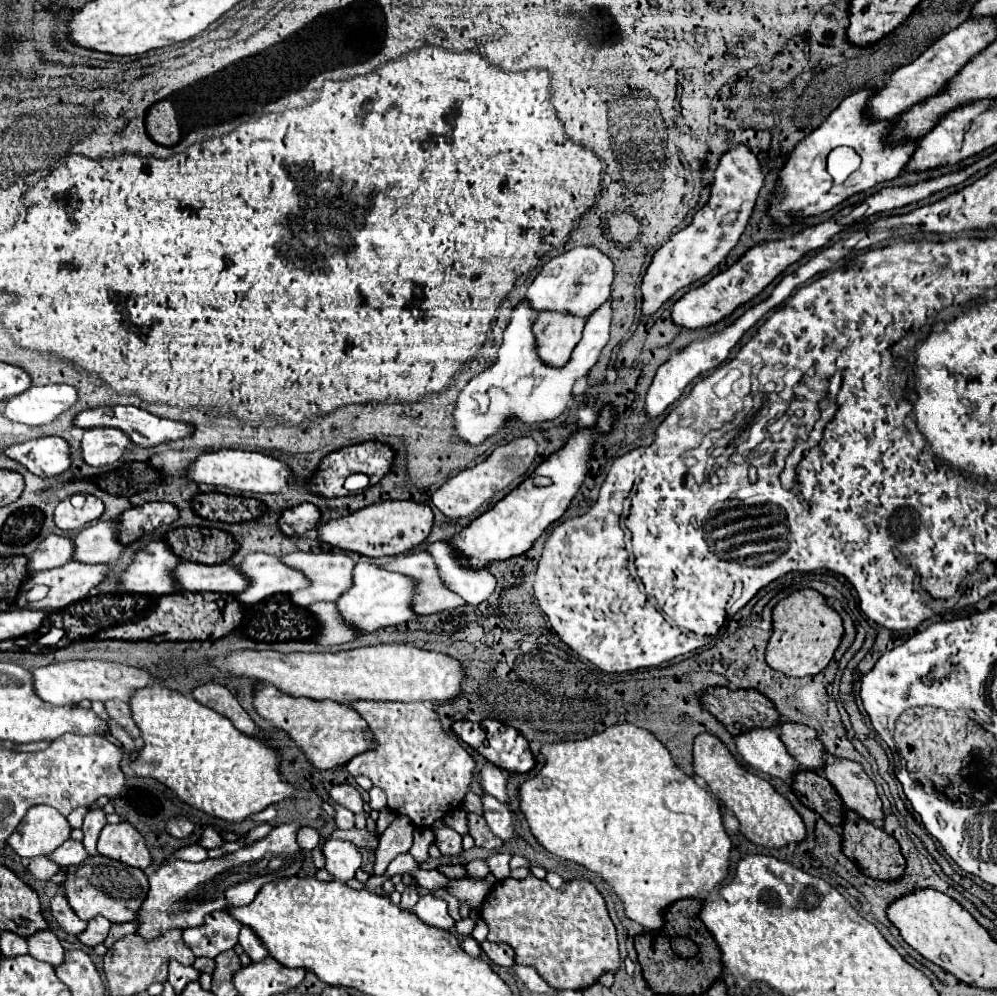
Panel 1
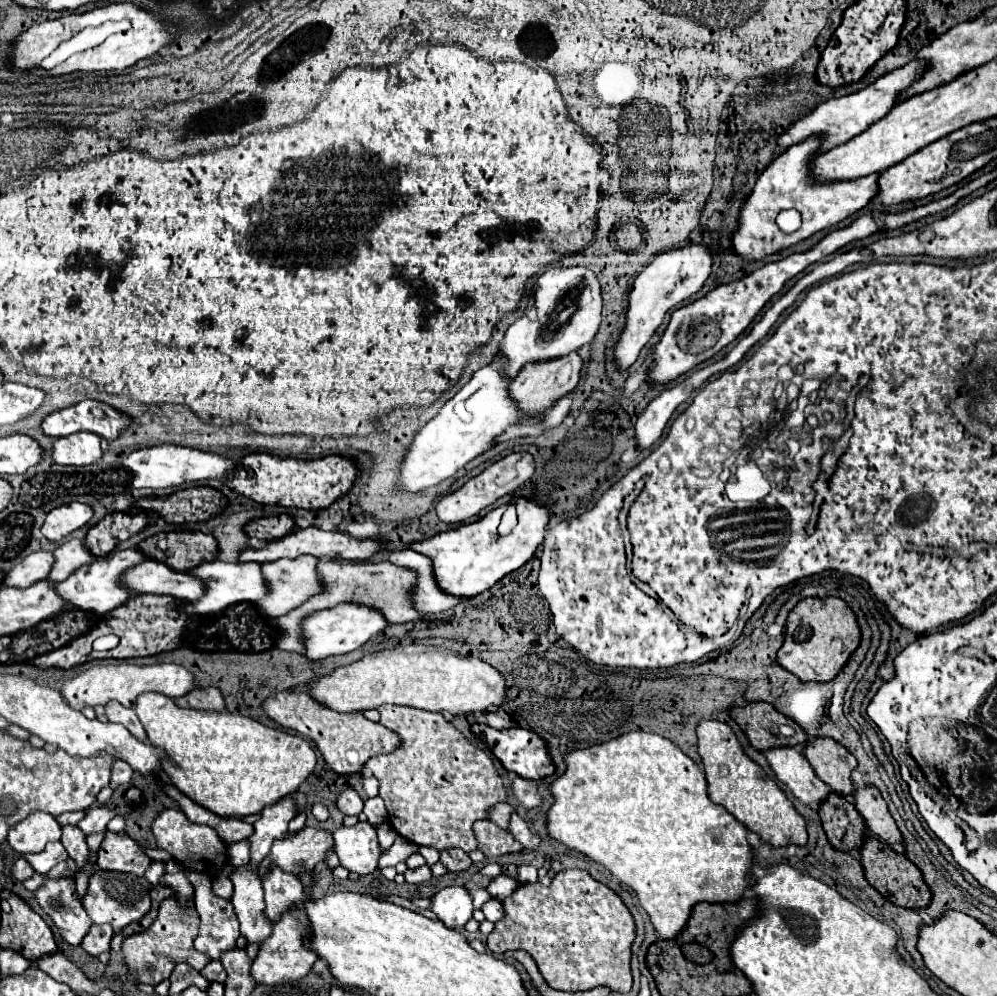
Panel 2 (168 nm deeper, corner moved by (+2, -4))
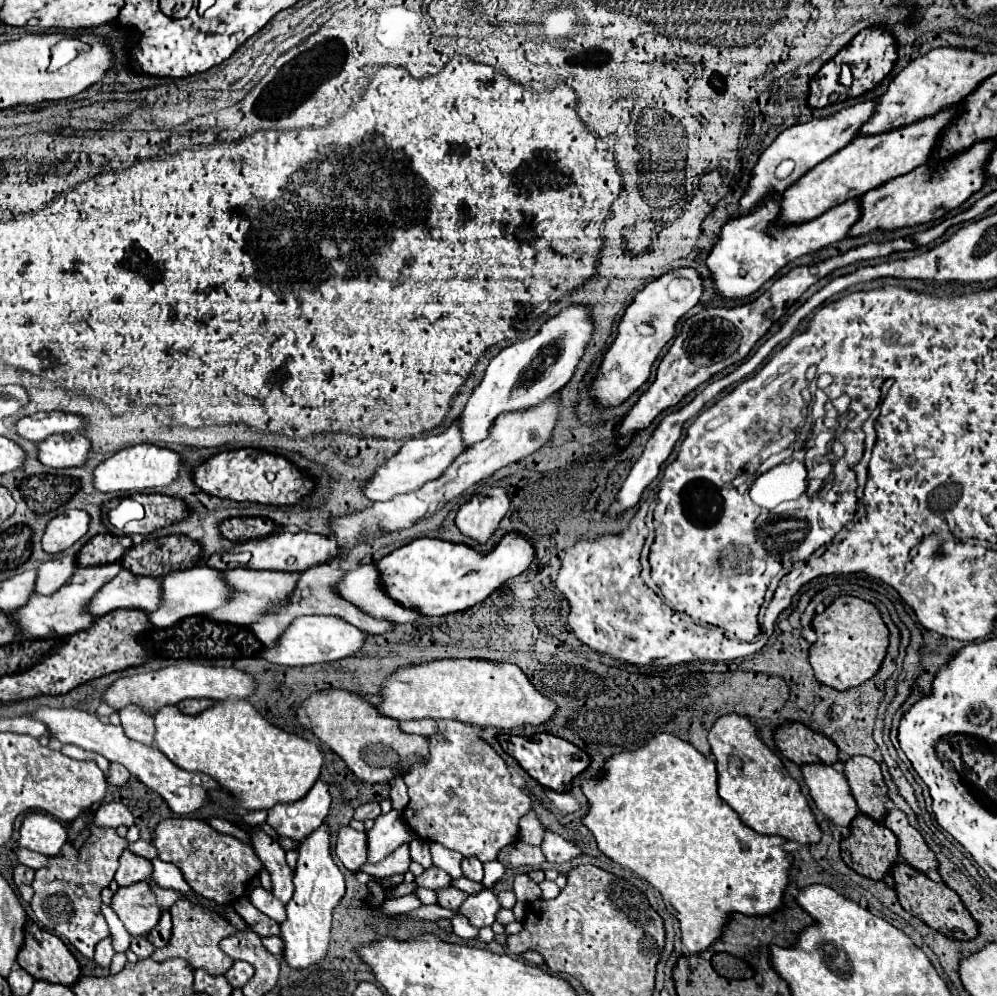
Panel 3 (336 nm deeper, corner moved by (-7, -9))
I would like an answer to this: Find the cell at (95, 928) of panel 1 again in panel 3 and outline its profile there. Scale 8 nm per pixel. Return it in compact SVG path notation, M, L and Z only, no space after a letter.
M106 938L106 940L102 940L102 942L96 946L96 954L94 954L94 960L96 960L100 966L108 968L108 966L110 966L110 960L112 960L112 956L114 956L112 938Z

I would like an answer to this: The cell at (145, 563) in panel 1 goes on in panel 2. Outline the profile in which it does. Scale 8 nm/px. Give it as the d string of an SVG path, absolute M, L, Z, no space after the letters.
M129 547L129 549L123 549L119 553L113 553L113 555L105 557L105 559L101 559L101 561L95 561L93 565L85 565L83 569L77 569L67 581L63 581L63 583L57 585L59 595L67 603L71 603L71 605L75 605L79 609L95 611L99 615L105 615L105 613L117 609L119 605L123 605L127 601L127 597L133 597L135 595L129 587L125 587L121 583L121 577L123 577L123 573L127 569L143 563L145 559L147 557L143 557L143 553L137 547Z

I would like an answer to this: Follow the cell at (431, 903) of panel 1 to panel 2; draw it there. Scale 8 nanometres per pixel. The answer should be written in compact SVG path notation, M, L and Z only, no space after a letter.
M445 887L429 901L429 911L433 911L437 919L443 921L449 929L459 929L471 919L473 905L465 887Z

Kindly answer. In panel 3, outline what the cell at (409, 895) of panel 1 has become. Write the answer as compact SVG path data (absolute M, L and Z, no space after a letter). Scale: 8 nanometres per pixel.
M436 866L424 870L424 874L416 878L416 882L418 882L422 888L430 888L430 890L446 888L446 886L450 886L450 880L452 880L452 878L450 878L444 870L440 870L440 868L436 868Z

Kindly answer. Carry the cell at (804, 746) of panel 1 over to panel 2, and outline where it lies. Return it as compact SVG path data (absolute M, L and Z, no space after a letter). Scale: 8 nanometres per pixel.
M817 737L805 743L803 755L811 763L815 775L823 783L827 783L835 793L853 793L855 787L851 783L849 773L855 769L857 761L843 745L829 737Z

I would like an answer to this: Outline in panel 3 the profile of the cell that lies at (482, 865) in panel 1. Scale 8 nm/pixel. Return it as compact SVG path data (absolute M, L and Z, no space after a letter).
M518 874L514 880L514 894L518 900L524 902L534 902L538 898L542 898L542 890L540 886L528 876L528 874Z

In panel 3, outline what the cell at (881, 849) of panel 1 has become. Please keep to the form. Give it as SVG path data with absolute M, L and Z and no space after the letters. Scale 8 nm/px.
M908 864L894 866L892 876L896 880L898 900L900 900L904 910L908 910L916 918L924 920L930 928L934 928L934 930L938 930L938 932L942 932L946 936L952 936L956 940L968 942L968 940L974 940L978 936L978 922L966 910L966 906L962 904L960 896L954 890L950 890L944 882L934 882L926 874L920 874L918 870L914 870Z

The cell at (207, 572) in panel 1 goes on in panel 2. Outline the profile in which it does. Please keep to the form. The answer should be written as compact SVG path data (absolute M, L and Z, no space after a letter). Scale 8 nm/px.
M147 559L145 563L129 569L123 575L123 585L129 585L133 593L151 593L151 595L171 595L175 599L197 601L205 595L207 585L191 573L175 573L161 565L161 561Z

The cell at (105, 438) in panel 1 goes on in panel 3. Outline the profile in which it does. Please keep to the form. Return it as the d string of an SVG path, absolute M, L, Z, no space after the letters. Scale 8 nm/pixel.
M54 434L44 442L38 442L38 462L50 468L82 466L88 458L90 442L78 434Z

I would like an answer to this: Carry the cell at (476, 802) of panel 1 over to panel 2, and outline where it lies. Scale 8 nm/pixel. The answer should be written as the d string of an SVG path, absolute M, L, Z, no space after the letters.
M497 803L493 805L493 809L489 809L489 821L499 825L501 829L507 829L507 821L511 813L513 813L513 807L509 803Z

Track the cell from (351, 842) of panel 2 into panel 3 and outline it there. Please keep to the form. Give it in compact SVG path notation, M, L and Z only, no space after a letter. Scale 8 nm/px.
M400 810L380 814L374 828L368 830L368 862L380 862L398 846L410 844L416 838L416 832L410 830L408 824L404 824Z

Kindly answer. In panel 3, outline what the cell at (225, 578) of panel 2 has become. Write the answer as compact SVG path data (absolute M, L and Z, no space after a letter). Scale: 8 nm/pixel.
M194 566L188 570L170 572L160 578L160 588L162 588L160 606L148 614L148 622L156 628L168 628L172 626L172 622L178 622L180 618L204 614L208 610L214 610L216 606L224 606L224 602L228 602L232 594L228 584L222 582L222 572L212 570L208 566Z

